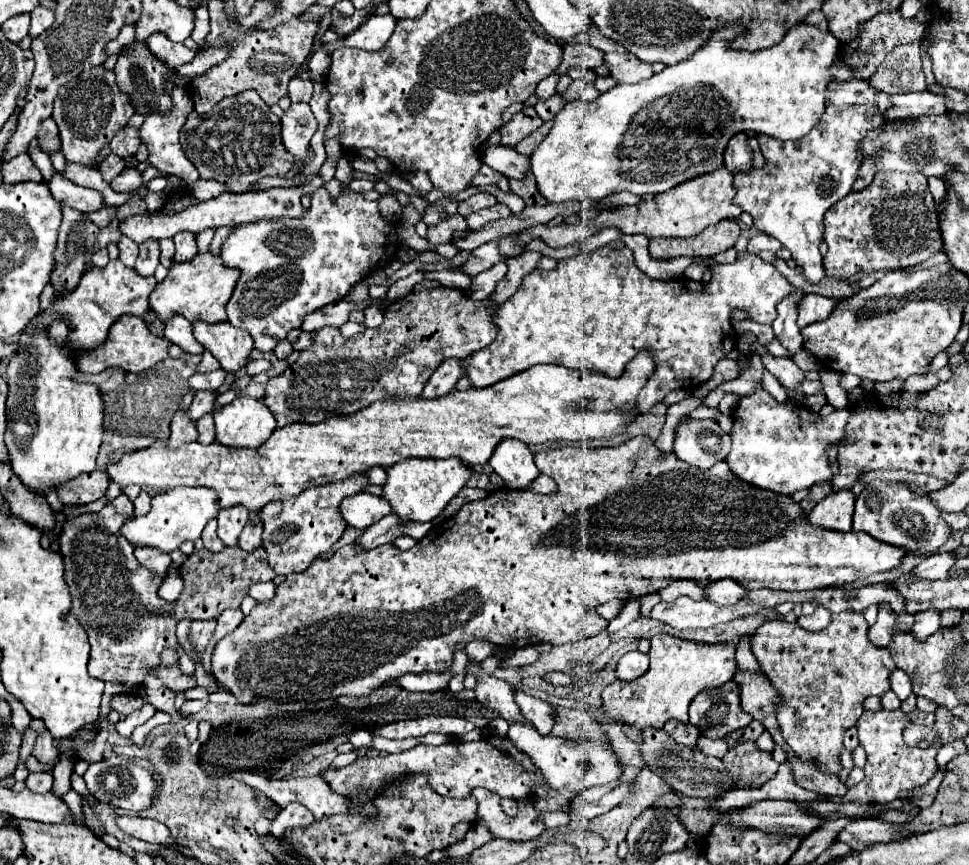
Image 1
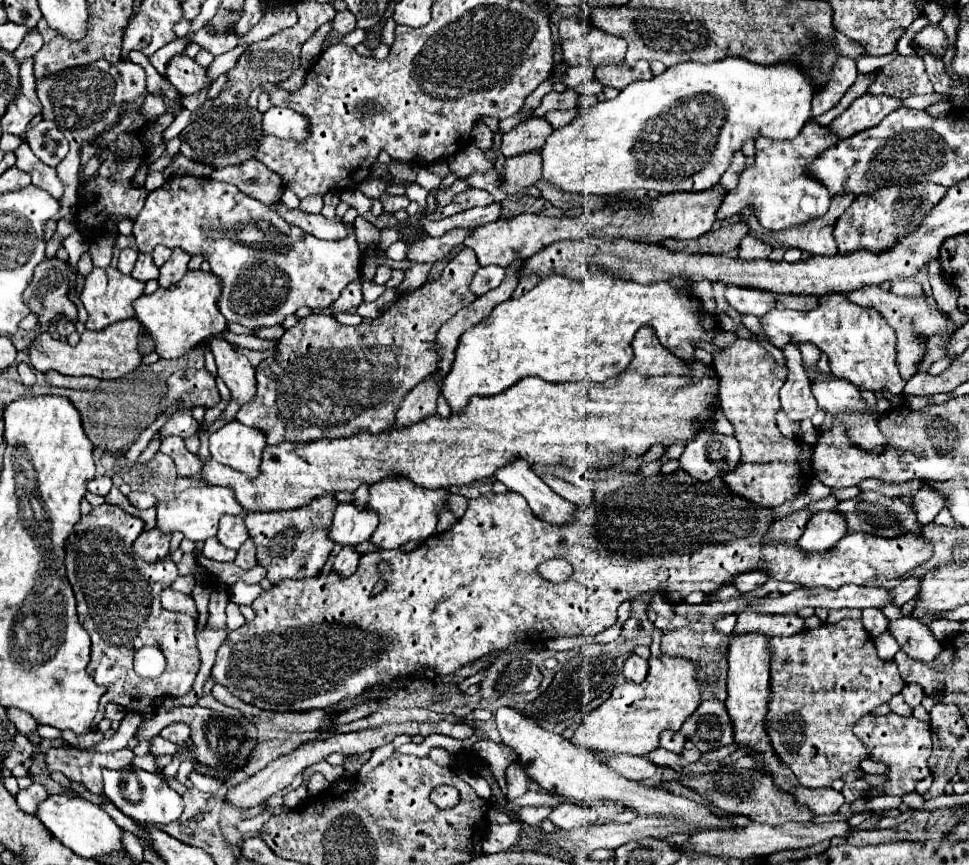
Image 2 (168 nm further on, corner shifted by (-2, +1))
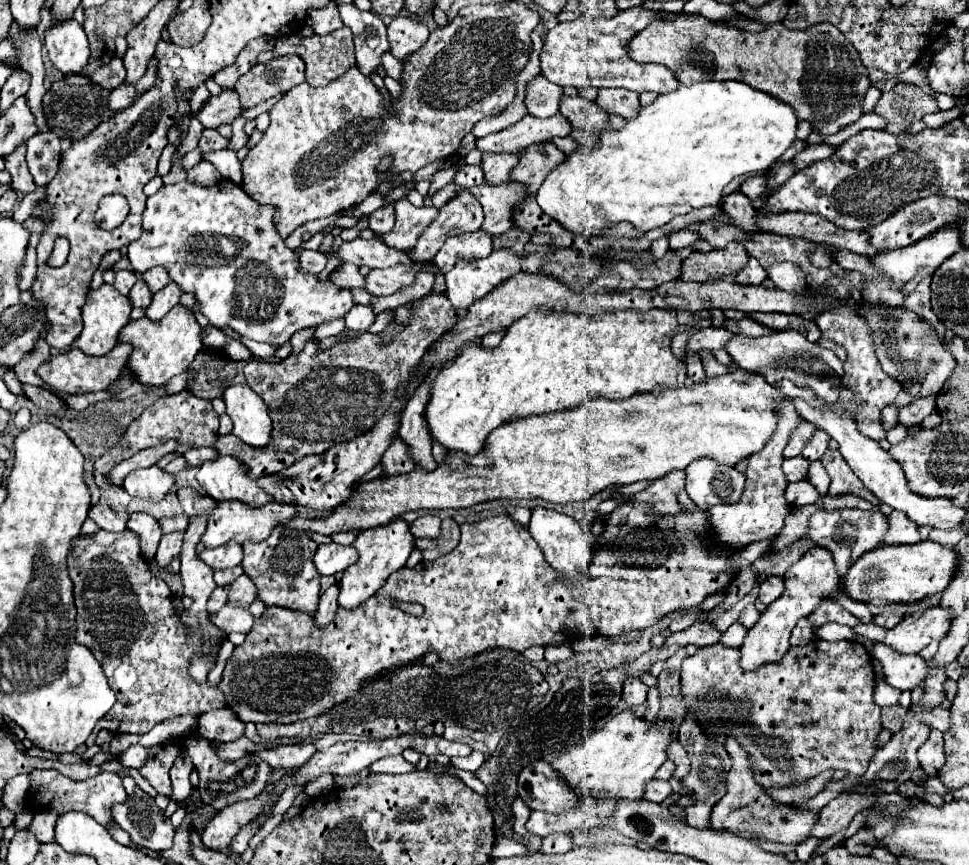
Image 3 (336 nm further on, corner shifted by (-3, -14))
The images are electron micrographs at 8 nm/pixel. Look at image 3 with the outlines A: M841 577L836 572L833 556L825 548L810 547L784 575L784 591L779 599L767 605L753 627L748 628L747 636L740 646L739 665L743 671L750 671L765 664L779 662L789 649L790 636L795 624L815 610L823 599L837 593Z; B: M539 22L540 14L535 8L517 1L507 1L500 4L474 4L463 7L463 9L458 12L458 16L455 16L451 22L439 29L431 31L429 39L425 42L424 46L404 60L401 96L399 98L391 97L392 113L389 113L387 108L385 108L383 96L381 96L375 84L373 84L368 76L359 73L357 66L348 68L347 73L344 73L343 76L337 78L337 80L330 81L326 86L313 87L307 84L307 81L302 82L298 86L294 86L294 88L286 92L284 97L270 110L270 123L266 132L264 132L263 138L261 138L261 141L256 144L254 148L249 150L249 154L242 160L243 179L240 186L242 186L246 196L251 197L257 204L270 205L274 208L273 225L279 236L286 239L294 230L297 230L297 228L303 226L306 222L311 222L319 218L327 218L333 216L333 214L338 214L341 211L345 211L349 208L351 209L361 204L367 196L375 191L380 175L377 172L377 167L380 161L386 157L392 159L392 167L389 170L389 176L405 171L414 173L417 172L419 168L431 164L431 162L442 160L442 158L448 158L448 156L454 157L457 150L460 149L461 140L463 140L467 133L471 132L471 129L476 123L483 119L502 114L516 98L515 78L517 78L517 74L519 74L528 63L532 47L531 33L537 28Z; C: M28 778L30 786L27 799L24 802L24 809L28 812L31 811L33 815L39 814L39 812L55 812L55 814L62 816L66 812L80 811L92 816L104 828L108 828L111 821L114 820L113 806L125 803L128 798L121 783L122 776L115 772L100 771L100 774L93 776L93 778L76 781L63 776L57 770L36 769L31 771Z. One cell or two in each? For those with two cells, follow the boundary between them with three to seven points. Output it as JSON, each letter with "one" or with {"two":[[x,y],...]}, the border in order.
{"A":"one","B":"one","C":"one"}

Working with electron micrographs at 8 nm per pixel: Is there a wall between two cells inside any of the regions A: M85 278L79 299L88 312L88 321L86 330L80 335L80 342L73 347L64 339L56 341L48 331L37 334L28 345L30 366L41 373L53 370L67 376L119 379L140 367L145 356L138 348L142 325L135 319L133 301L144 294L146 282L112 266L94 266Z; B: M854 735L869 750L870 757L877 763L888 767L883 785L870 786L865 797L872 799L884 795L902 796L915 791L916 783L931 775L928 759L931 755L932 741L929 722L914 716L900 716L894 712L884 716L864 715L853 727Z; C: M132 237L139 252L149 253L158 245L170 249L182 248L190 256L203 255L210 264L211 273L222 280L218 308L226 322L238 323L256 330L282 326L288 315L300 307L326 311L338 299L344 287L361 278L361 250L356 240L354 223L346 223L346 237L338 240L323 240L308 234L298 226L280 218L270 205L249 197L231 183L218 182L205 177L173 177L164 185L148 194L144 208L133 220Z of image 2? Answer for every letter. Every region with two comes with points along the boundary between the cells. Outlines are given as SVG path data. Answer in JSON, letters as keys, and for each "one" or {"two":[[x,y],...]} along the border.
{"A":{"two":[[134,317],[117,320],[101,330],[86,329]]},"B":"one","C":"one"}

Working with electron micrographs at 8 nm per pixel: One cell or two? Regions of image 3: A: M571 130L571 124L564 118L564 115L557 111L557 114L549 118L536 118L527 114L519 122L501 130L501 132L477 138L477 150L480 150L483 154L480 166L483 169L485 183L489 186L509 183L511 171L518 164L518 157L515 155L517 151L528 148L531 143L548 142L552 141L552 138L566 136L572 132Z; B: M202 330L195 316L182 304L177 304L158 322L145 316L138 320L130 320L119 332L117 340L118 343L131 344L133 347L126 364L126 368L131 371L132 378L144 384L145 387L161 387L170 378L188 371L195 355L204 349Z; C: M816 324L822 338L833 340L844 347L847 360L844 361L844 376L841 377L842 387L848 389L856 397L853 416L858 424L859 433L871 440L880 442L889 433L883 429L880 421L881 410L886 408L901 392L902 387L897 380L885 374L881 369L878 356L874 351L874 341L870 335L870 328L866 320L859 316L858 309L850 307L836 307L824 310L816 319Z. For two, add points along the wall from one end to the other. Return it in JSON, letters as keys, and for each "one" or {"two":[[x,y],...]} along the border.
{"A":{"two":[[514,154],[512,152],[499,152],[487,153],[483,156]]},"B":"one","C":"one"}

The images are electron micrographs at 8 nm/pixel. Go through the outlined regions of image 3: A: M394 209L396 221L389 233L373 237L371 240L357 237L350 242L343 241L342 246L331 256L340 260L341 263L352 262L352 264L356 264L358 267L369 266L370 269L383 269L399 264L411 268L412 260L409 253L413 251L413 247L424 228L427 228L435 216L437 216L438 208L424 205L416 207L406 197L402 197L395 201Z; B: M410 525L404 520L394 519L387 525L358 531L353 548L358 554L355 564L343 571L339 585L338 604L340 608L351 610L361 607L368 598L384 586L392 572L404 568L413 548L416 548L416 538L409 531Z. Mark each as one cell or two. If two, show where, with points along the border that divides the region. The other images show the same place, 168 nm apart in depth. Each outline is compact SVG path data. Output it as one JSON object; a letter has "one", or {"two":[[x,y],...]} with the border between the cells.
{"A":{"two":[[379,236],[387,245],[408,254]]},"B":"one"}

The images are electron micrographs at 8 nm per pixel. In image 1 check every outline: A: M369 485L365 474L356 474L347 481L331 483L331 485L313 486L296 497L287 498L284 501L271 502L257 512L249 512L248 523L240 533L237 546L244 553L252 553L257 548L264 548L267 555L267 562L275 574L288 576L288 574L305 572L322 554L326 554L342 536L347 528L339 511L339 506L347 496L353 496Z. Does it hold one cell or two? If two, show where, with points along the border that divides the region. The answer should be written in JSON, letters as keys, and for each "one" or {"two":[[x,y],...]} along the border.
{"A":{"two":[[259,511],[258,516],[262,524],[261,546]]}}

